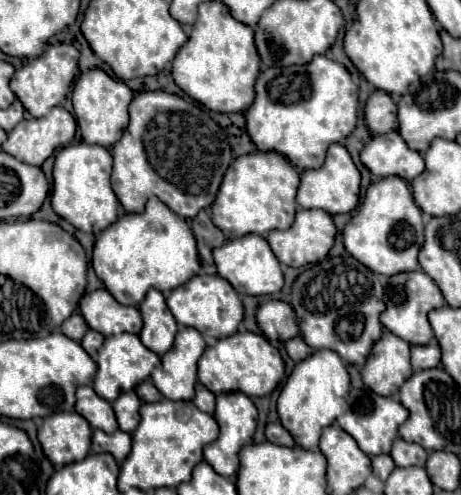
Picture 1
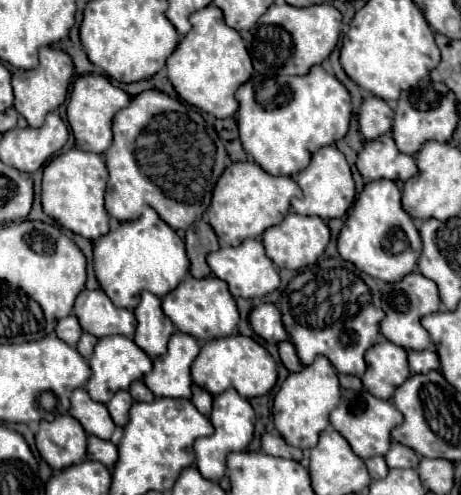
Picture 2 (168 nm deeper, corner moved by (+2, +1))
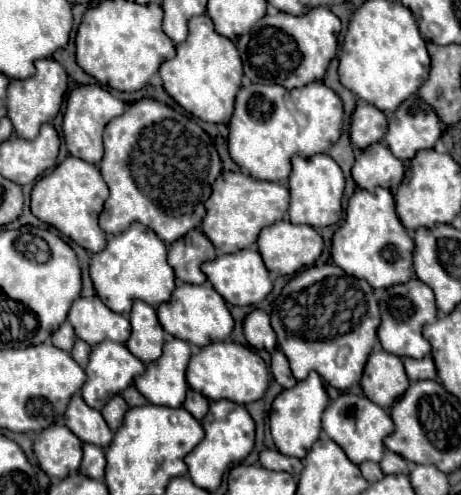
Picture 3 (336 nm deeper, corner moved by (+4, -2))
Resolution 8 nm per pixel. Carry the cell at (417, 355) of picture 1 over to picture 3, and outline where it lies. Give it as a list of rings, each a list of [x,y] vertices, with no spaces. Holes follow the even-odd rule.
[[[425,356],[421,360],[403,358],[403,364],[405,364],[405,372],[407,372],[411,382],[415,382],[415,380],[435,380],[437,378],[437,370],[435,370],[431,356]]]

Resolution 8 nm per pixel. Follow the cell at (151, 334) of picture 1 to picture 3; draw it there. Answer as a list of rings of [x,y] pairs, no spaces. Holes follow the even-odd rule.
[[[135,300],[129,322],[133,328],[127,340],[129,352],[133,352],[133,356],[137,356],[143,364],[157,360],[161,356],[165,332],[157,320],[155,308],[141,300]]]

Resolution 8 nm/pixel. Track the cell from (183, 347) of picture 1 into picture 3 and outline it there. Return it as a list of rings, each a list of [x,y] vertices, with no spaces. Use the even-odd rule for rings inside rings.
[[[171,338],[165,342],[163,354],[153,364],[147,364],[145,372],[137,376],[135,388],[151,402],[169,408],[183,406],[187,380],[185,368],[191,358],[191,348],[185,340]]]

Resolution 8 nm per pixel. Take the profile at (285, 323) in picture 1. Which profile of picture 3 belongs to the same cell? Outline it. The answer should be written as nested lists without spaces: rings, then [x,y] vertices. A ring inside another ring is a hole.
[[[253,310],[243,322],[243,332],[253,348],[265,348],[267,352],[273,352],[277,348],[277,338],[265,310]]]

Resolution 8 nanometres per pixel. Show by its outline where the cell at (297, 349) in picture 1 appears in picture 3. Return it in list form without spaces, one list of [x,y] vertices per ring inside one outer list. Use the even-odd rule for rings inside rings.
[[[277,350],[273,356],[271,356],[271,374],[273,378],[281,384],[281,388],[293,388],[293,384],[297,384],[297,380],[293,378],[291,370],[289,370],[289,362],[287,358],[283,356],[281,350]]]

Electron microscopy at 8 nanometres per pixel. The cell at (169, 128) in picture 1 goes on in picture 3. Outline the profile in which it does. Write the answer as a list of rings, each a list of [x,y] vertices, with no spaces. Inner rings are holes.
[[[143,98],[129,104],[123,116],[113,118],[105,126],[103,144],[105,156],[99,172],[111,192],[99,218],[105,234],[119,234],[129,224],[141,222],[165,244],[173,244],[201,224],[205,216],[203,204],[221,174],[221,160],[199,124],[163,102]]]

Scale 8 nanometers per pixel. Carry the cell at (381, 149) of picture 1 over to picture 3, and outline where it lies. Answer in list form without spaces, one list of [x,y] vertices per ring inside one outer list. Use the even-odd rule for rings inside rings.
[[[383,142],[365,148],[353,166],[353,180],[363,190],[373,190],[375,186],[395,190],[403,180],[405,168]]]

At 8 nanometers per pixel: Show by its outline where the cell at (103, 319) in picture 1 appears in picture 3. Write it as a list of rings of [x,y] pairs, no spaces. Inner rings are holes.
[[[97,296],[77,298],[67,320],[73,324],[75,334],[91,346],[103,340],[125,344],[131,334],[129,320],[123,314],[111,312]]]

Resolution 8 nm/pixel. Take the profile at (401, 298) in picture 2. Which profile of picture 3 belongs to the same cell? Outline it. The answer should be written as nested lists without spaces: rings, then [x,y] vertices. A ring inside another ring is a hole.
[[[411,278],[405,284],[391,286],[381,296],[379,308],[381,308],[381,326],[377,330],[377,336],[379,336],[379,342],[385,352],[401,356],[401,358],[405,358],[405,356],[423,358],[431,352],[431,344],[421,334],[421,328],[437,318],[435,296],[427,284],[423,284],[417,278]]]

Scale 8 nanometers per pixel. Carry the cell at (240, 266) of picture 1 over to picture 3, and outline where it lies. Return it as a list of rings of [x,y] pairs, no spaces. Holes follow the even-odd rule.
[[[241,250],[235,254],[219,254],[215,260],[205,262],[201,266],[203,274],[207,276],[207,280],[213,284],[213,288],[217,288],[217,294],[233,306],[249,306],[249,304],[257,304],[261,302],[273,288],[269,272],[261,260],[261,254],[257,250]]]

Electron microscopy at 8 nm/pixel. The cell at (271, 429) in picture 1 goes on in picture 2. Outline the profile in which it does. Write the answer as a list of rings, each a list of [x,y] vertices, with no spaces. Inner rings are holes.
[[[263,433],[261,437],[261,447],[265,453],[275,455],[275,457],[285,457],[285,459],[301,459],[301,451],[297,447],[291,447],[285,443],[285,439],[281,435],[271,435],[271,433]]]

